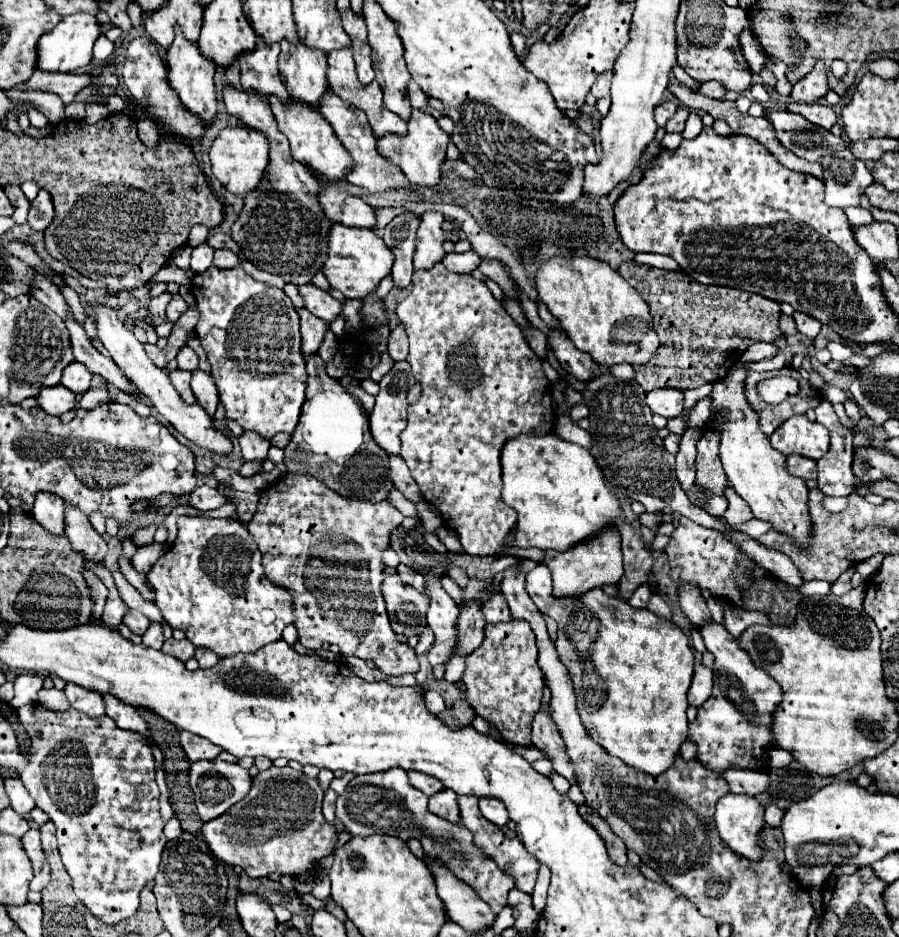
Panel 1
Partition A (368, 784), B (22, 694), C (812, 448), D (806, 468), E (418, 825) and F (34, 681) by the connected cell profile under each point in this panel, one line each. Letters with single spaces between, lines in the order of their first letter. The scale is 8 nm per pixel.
A E
B F
C
D

